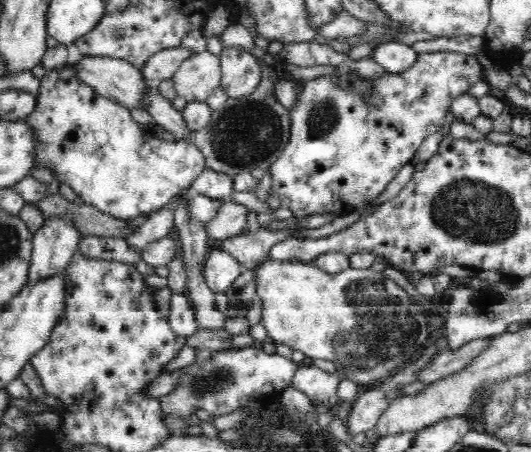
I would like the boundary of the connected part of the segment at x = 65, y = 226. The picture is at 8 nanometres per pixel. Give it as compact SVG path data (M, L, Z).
M47 218L33 235L27 284L65 270L78 251L81 235L68 218Z

